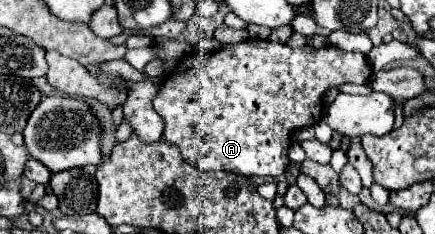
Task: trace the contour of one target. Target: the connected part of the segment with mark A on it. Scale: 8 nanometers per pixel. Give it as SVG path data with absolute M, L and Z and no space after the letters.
M245 40L227 44L221 52L201 52L179 62L179 70L165 78L155 96L155 112L165 122L163 140L177 144L181 156L201 170L229 170L245 176L277 178L285 172L289 158L289 138L297 128L313 126L323 116L321 96L345 82L367 84L373 70L367 58L359 52L345 52L337 46L325 48L291 48L287 44L273 44L267 40Z

